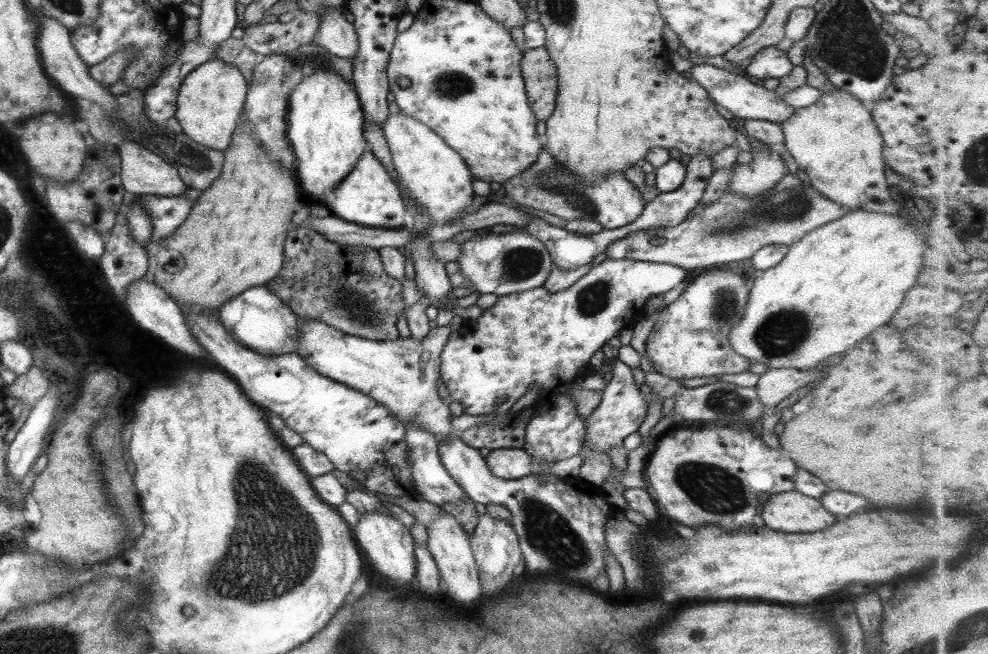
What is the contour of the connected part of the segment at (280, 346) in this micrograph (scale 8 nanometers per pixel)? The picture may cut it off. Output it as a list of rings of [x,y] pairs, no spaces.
[[[264,285],[249,287],[231,296],[222,302],[215,314],[227,335],[256,354],[289,354],[297,350],[302,319],[298,319],[293,311]]]

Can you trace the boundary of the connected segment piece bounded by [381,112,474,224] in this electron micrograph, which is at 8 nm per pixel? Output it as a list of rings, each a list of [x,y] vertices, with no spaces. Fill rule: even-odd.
[[[401,112],[388,114],[381,131],[389,147],[398,183],[406,197],[430,214],[430,220],[443,224],[459,218],[470,203],[472,174],[466,162],[439,135]]]

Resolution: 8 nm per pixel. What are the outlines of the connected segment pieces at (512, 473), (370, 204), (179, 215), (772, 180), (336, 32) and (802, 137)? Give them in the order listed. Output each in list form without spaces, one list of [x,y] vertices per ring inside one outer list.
[[[522,448],[490,450],[484,462],[488,471],[501,480],[517,480],[531,469],[531,458]]]
[[[368,145],[351,172],[334,190],[325,195],[322,204],[333,217],[362,227],[407,229],[412,225],[411,217],[407,214],[404,202],[400,197],[400,191],[381,163],[372,156]]]
[[[184,186],[179,196],[138,195],[140,205],[152,226],[150,241],[161,242],[171,236],[185,222],[190,208],[201,193],[202,190]]]
[[[751,148],[752,161],[734,165],[732,177],[725,193],[752,197],[771,188],[784,174],[789,173],[780,154],[769,149]]]
[[[327,7],[318,12],[320,21],[310,44],[322,46],[333,56],[352,59],[357,50],[357,35],[353,25],[345,21],[344,11]]]
[[[839,89],[821,92],[813,105],[793,110],[780,127],[785,150],[819,194],[851,210],[895,216],[906,212],[906,206],[900,208],[889,195],[883,173],[883,142],[867,104]]]

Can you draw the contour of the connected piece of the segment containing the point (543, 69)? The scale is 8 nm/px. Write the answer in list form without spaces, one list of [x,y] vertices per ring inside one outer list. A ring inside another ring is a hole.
[[[544,46],[523,50],[520,75],[531,112],[537,121],[546,121],[555,108],[557,81],[555,67]]]

